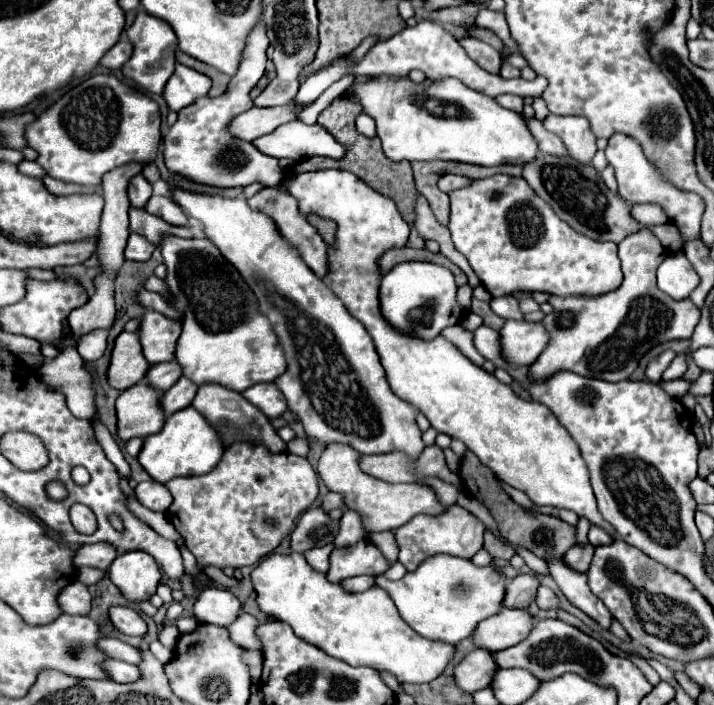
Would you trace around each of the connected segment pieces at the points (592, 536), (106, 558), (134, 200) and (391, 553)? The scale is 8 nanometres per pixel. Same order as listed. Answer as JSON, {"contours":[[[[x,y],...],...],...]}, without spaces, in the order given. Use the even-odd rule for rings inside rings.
{"contours":[[[[592,526],[588,532],[588,542],[592,542],[594,546],[602,546],[602,544],[610,544],[614,542],[614,538],[600,526]]],[[[88,544],[88,546],[78,548],[74,566],[78,566],[78,568],[92,566],[92,568],[108,570],[116,556],[118,556],[118,550],[112,544]]],[[[142,174],[134,176],[134,178],[130,180],[130,184],[128,184],[130,204],[132,204],[134,208],[144,208],[146,202],[150,200],[150,196],[152,196],[152,186],[150,186],[150,182],[148,182]]],[[[372,532],[370,540],[380,548],[380,552],[384,554],[384,558],[388,558],[390,564],[394,564],[398,560],[398,544],[396,544],[392,532],[380,532],[380,534]]]]}

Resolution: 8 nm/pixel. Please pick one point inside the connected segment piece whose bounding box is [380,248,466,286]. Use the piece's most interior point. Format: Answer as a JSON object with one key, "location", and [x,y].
{"location":[396,255]}

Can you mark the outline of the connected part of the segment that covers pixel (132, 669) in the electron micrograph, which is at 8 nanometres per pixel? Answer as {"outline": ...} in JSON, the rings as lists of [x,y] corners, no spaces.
{"outline":[[[106,660],[104,672],[108,672],[108,678],[114,682],[134,682],[140,678],[140,672],[136,666],[120,660]]]}

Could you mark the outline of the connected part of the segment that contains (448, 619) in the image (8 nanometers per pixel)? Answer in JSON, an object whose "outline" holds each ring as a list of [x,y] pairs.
{"outline":[[[430,556],[416,572],[408,572],[402,580],[390,582],[386,576],[378,576],[376,584],[388,590],[404,622],[420,636],[458,644],[460,640],[472,636],[478,622],[504,608],[502,600],[508,578],[498,572],[494,564],[476,566],[472,560],[460,560],[456,556]]]}

